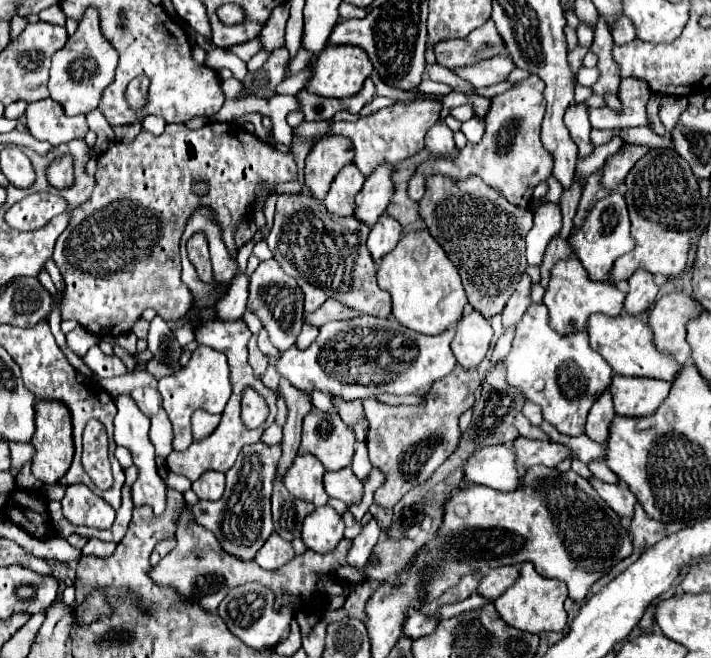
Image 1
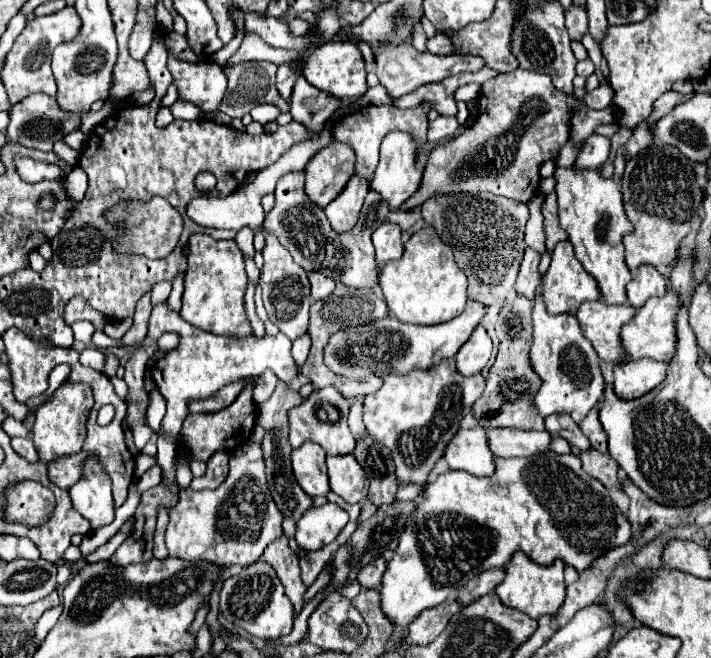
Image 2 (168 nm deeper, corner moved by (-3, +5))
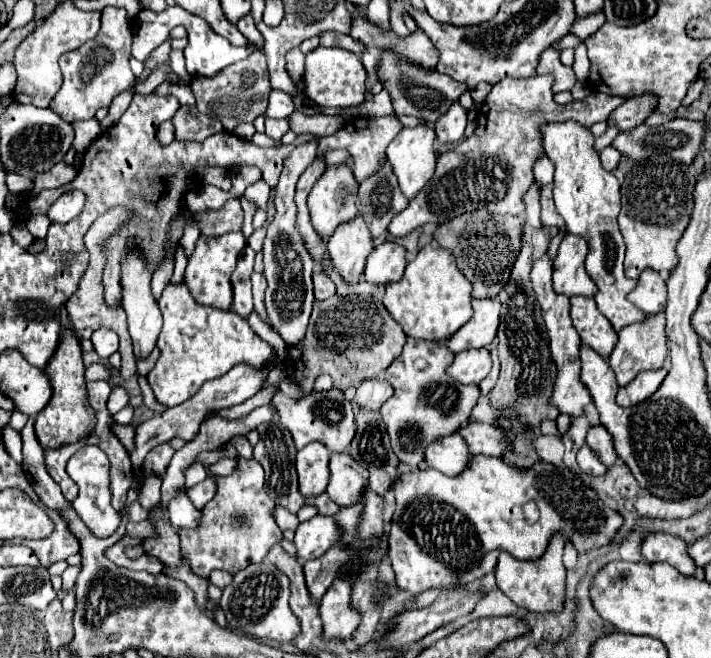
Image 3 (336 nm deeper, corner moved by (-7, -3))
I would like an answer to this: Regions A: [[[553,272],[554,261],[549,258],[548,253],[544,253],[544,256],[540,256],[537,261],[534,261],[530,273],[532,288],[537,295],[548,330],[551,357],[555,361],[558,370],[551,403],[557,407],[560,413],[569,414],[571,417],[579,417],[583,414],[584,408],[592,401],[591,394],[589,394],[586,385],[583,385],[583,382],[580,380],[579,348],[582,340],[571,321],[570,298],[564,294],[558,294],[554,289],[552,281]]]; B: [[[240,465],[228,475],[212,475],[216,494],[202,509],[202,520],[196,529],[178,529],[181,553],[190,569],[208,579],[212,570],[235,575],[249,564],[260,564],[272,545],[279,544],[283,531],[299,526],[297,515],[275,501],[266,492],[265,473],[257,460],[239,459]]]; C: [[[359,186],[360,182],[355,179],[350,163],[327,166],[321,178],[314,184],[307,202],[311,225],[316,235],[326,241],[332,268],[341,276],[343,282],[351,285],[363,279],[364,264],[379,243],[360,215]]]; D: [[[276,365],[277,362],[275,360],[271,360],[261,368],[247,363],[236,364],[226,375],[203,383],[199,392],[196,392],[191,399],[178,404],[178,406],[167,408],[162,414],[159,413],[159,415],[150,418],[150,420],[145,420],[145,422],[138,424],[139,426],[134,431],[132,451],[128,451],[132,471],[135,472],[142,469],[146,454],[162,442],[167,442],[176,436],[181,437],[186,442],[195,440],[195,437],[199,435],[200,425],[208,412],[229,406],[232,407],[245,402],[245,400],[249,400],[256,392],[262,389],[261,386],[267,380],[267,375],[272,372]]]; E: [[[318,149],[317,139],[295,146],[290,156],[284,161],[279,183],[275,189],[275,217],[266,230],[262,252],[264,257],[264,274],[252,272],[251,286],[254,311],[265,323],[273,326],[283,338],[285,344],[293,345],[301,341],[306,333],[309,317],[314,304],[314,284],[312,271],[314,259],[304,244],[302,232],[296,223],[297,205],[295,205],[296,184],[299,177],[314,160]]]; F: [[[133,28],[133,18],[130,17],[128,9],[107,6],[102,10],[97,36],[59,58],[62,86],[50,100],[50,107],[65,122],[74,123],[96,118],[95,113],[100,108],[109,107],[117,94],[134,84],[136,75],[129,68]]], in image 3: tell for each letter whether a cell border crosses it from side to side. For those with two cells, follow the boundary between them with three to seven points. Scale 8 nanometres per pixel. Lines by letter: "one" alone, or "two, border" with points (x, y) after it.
A: one
B: two, border (275, 505), (272, 508), (272, 515), (274, 522), (282, 531)
C: two, border (359, 215), (357, 214), (348, 222), (343, 222), (327, 241)
D: one
E: two, border (264, 274), (267, 285), (263, 296), (263, 303), (269, 322)
F: one

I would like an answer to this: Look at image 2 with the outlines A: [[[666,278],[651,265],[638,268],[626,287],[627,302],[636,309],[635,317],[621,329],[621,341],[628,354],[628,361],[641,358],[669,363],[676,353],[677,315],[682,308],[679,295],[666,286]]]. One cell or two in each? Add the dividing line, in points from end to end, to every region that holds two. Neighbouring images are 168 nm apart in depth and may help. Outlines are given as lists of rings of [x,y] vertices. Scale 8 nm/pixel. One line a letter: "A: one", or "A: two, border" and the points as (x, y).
A: two, border (667, 289), (662, 295), (650, 297), (636, 309)

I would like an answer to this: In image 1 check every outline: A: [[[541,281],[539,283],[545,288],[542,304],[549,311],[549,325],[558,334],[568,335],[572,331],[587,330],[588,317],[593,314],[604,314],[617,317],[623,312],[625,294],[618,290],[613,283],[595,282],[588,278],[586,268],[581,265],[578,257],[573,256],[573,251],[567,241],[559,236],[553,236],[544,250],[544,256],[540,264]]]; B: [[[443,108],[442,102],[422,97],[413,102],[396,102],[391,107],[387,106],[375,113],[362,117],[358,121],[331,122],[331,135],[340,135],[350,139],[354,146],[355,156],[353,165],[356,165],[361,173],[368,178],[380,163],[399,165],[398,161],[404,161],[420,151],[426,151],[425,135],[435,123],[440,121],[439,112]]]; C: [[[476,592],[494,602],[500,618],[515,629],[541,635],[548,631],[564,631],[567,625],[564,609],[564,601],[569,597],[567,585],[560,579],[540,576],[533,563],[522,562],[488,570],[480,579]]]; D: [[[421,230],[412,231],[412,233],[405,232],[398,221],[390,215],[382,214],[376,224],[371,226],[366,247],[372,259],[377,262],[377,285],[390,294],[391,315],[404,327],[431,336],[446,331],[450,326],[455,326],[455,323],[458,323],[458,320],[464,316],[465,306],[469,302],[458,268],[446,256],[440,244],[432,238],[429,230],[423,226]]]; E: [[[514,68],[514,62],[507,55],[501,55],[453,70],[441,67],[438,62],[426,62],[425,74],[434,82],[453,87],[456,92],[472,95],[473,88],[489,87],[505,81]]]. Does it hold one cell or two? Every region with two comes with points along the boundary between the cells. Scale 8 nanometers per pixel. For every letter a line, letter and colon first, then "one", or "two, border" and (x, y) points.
A: two, border (572, 256), (561, 258), (551, 268), (546, 288)
B: one
C: two, border (519, 564), (519, 574), (515, 581), (492, 601)
D: two, border (404, 231), (394, 248), (376, 261)
E: two, border (453, 70), (455, 74), (473, 87)

